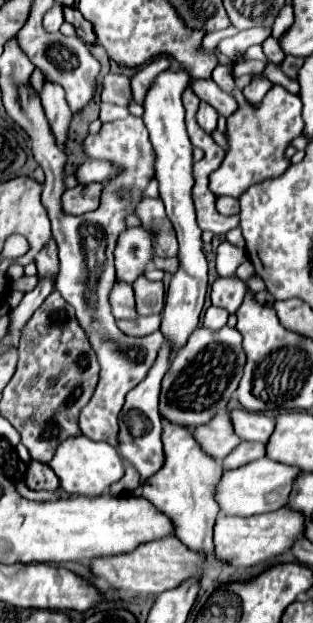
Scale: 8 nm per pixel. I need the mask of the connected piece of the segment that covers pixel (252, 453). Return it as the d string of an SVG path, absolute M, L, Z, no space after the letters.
M243 441L229 457L225 457L223 465L225 465L225 469L237 469L241 465L247 465L247 463L259 459L259 457L265 457L265 445Z

